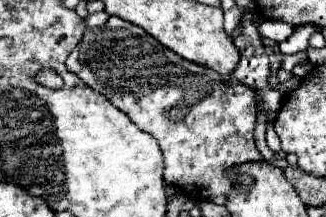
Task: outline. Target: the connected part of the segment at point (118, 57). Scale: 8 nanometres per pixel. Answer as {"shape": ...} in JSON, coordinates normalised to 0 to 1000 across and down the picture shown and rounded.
{"shape":[[[340,74],[322,120],[267,129],[255,184],[212,249],[199,295],[267,396],[304,433],[322,433],[347,488],[377,507],[439,608],[457,608],[488,654],[506,728],[500,820],[512,848],[543,857],[567,894],[635,885],[641,912],[702,894],[709,829],[684,811],[690,783],[745,747],[801,737],[776,645],[776,590],[788,553],[788,461],[776,470],[782,424],[752,387],[684,378],[684,359],[635,304],[574,286],[402,101]]]}

